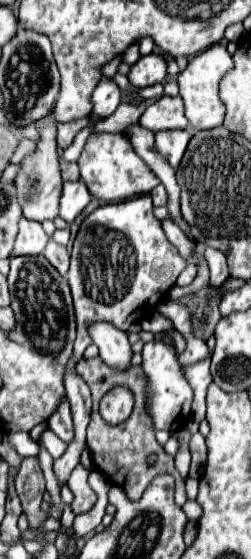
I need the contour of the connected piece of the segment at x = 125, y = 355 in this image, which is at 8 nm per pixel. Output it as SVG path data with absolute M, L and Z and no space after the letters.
M98 323L90 325L90 335L100 349L100 359L106 365L116 367L120 371L126 371L130 367L132 345L128 343L128 335L124 331L114 329L114 325L110 323Z

